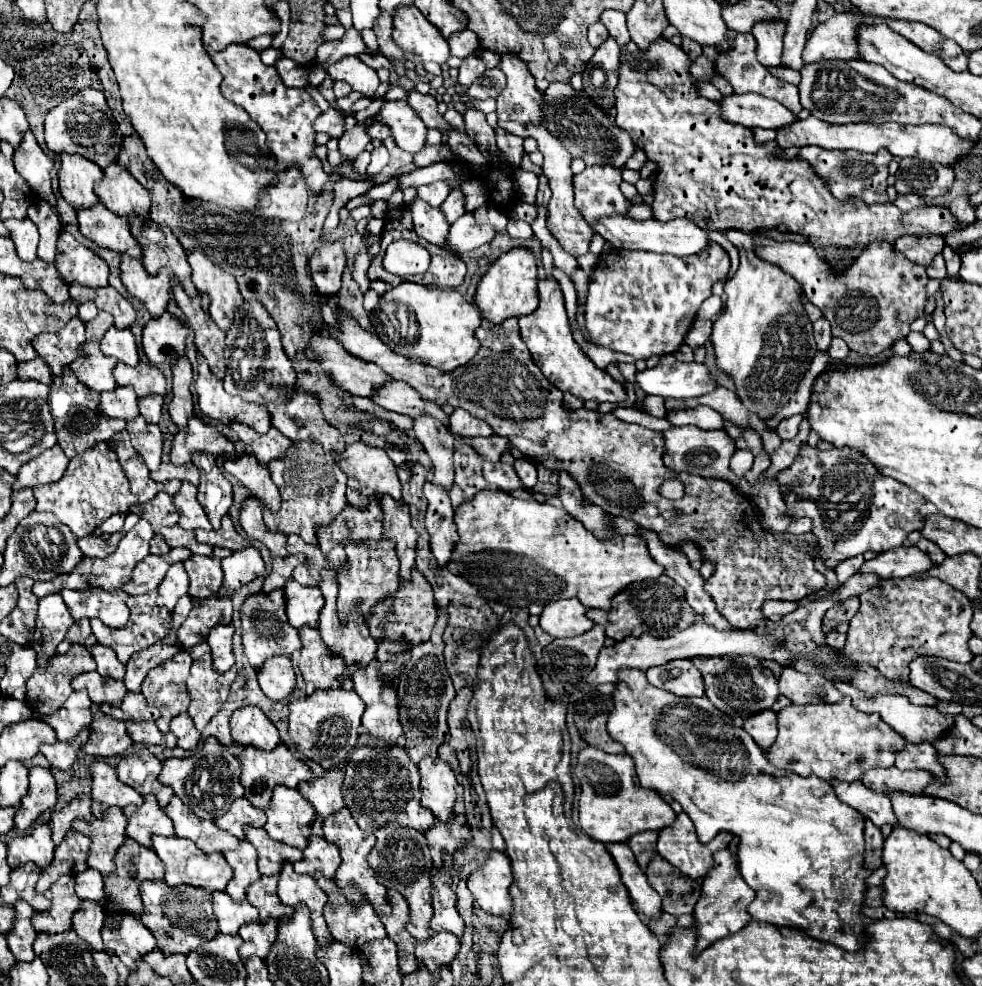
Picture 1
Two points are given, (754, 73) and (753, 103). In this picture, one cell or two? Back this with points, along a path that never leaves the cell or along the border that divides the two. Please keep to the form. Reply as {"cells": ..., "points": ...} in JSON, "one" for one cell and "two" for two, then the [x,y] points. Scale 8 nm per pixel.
{"cells":"two","points":[[735,93],[755,93],[778,100],[783,106],[791,110],[793,114],[797,115]]}

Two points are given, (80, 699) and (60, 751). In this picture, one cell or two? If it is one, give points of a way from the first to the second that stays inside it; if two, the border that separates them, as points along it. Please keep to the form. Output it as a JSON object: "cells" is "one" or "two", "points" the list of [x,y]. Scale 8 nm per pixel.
{"cells":"two","points":[[58,739],[61,742],[68,742],[69,740],[75,739],[75,736],[78,736],[79,732],[82,732],[82,729],[84,727],[89,727]]}

